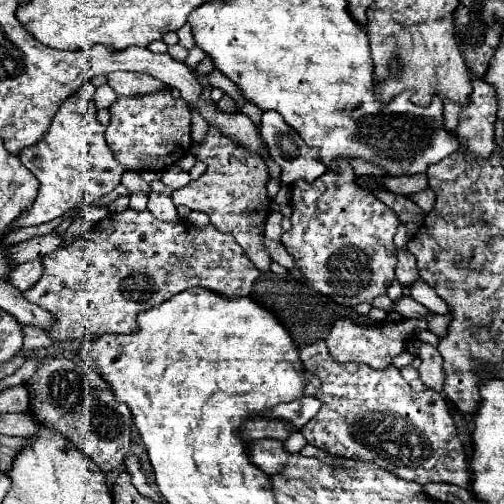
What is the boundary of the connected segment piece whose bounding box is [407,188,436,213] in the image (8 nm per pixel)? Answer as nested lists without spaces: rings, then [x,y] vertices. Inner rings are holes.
[[[429,188],[421,190],[421,192],[415,192],[415,194],[407,196],[407,198],[411,198],[411,200],[418,200],[418,204],[420,205],[422,200],[422,209],[427,213],[433,209],[436,200],[435,193]]]

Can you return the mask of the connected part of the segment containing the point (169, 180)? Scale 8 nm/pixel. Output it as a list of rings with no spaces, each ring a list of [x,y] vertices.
[[[177,164],[171,166],[171,170],[163,170],[163,174],[161,174],[161,182],[163,182],[165,186],[173,188],[173,190],[187,186],[189,180],[191,180],[189,174],[187,174],[181,166],[177,166]]]

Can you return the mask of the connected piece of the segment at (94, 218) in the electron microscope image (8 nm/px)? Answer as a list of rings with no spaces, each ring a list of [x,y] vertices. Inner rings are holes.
[[[101,206],[101,208],[85,208],[81,210],[77,216],[83,216],[85,220],[91,220],[91,222],[99,222],[101,218],[105,218],[109,214],[109,208],[107,206]]]

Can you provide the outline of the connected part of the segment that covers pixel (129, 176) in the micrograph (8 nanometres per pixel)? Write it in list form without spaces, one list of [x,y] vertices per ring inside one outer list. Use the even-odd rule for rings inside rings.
[[[135,170],[125,172],[125,174],[123,174],[121,184],[123,184],[123,186],[127,186],[131,194],[135,194],[135,192],[143,192],[143,194],[147,194],[147,192],[149,192],[149,190],[147,190],[147,182],[145,182],[145,180],[141,178],[141,174],[139,174],[139,172],[135,172]]]

